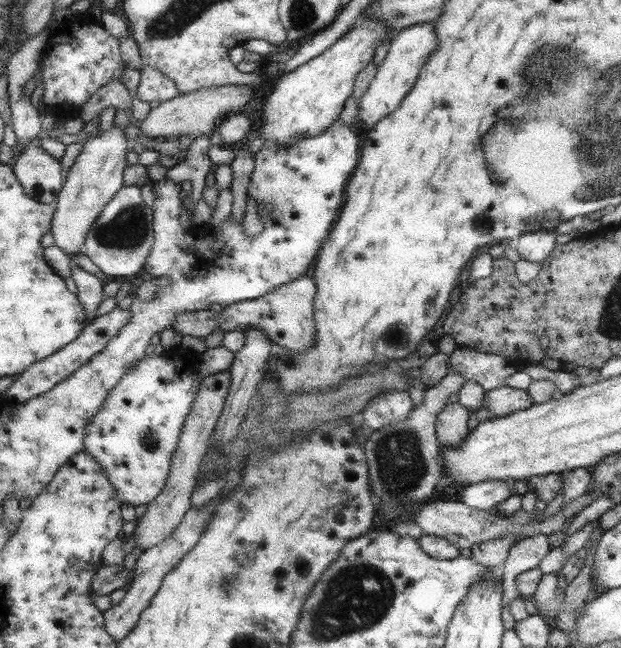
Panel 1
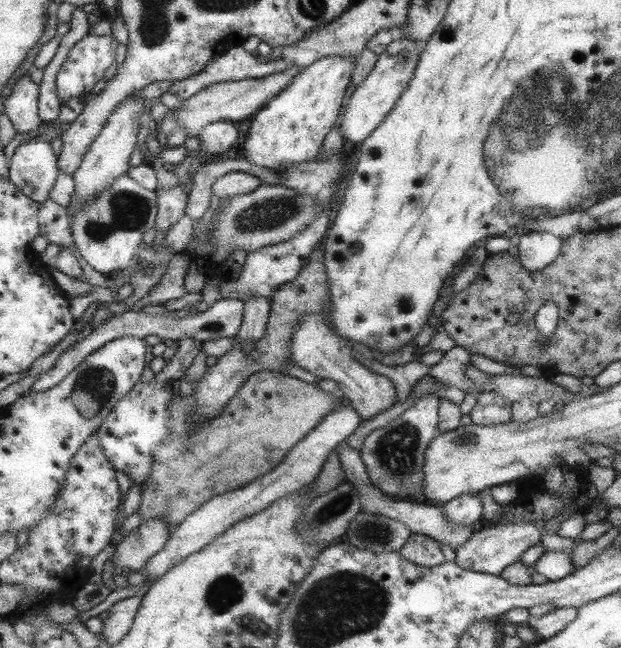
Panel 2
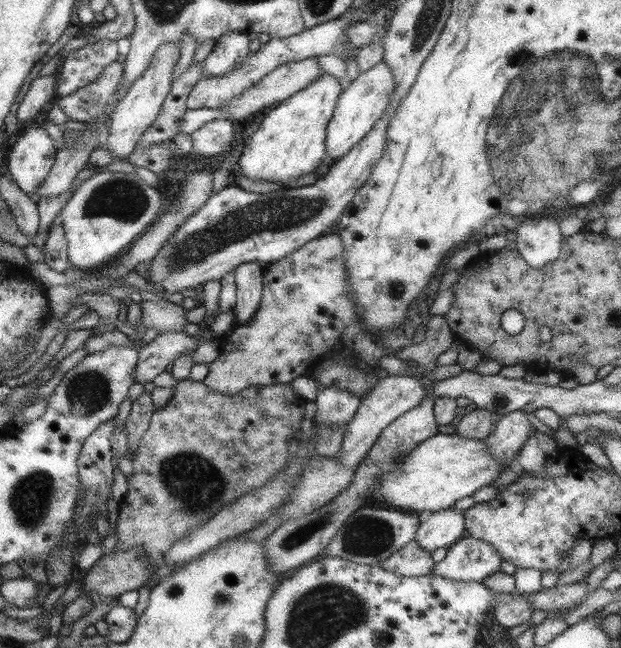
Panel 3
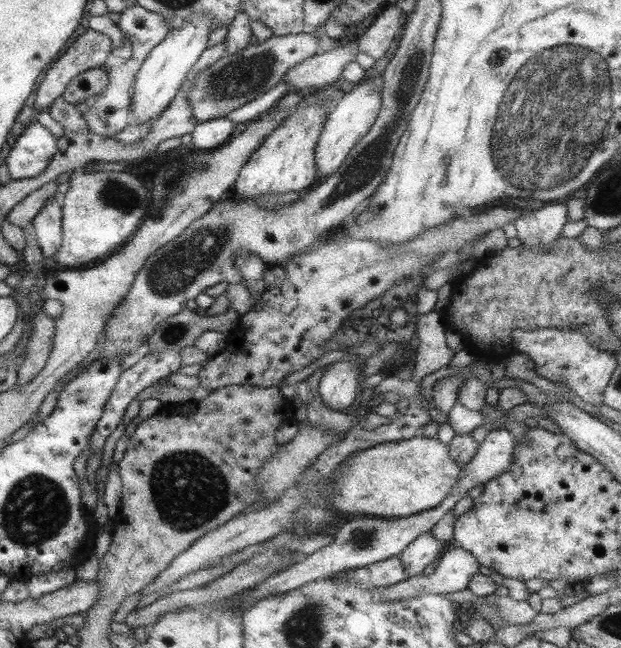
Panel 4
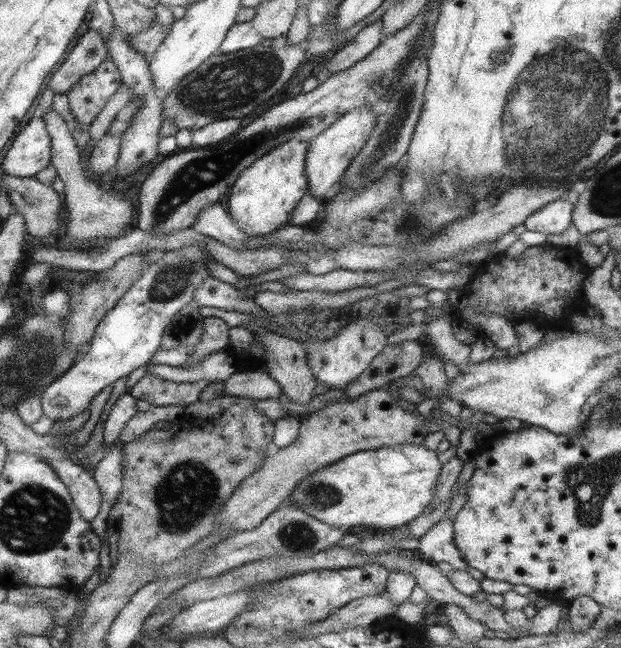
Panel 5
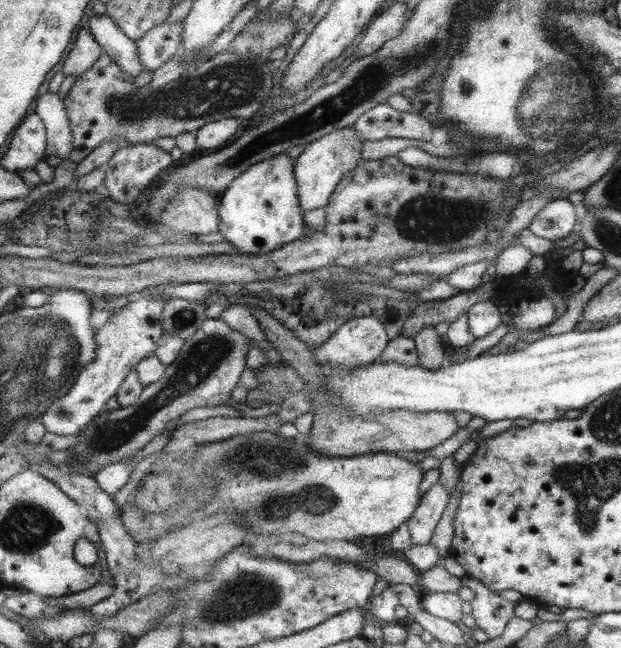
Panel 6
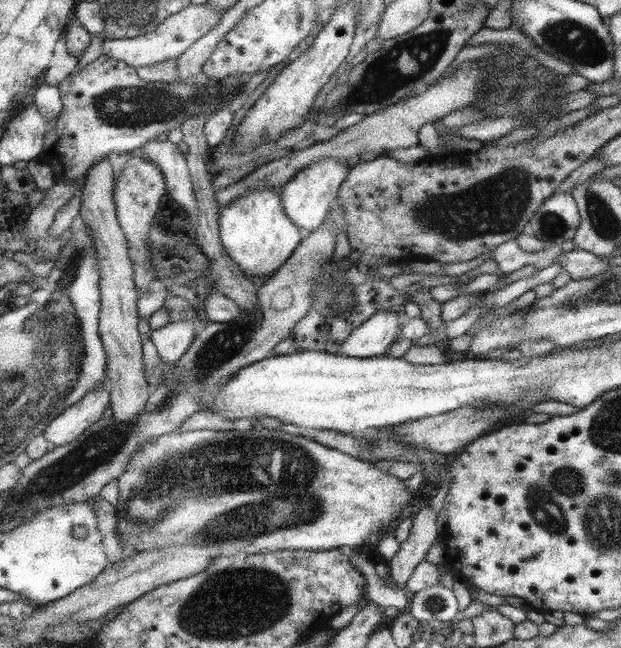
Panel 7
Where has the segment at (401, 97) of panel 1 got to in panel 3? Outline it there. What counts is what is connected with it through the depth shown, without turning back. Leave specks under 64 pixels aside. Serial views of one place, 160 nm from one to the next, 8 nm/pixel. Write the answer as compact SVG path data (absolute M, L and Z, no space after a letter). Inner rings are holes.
M383 60L368 72L362 72L359 78L341 93L336 111L328 126L326 138L328 156L335 160L347 156L350 150L376 127L377 121L384 117L385 111L390 106L390 96L395 85L395 75Z

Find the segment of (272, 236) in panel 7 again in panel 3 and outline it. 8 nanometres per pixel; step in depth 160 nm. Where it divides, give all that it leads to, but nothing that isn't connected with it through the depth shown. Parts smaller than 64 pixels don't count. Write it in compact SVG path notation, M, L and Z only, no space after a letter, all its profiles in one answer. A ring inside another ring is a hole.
M325 73L289 100L264 111L265 117L258 129L245 141L237 172L254 182L282 184L315 172L327 155L328 126L343 91L339 79Z

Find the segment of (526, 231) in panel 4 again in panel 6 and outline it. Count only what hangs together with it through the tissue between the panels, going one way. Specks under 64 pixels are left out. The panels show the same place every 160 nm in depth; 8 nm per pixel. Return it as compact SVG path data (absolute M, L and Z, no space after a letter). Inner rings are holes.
M566 198L555 199L535 214L526 226L535 236L556 242L572 234L575 226L575 212Z

